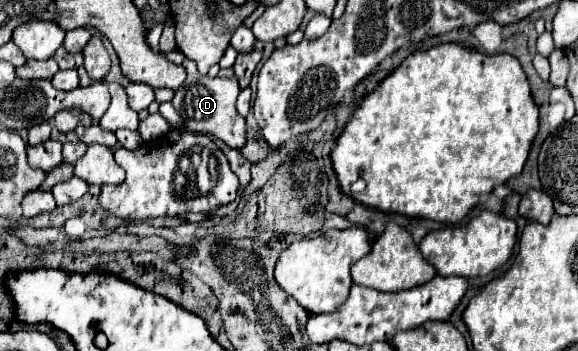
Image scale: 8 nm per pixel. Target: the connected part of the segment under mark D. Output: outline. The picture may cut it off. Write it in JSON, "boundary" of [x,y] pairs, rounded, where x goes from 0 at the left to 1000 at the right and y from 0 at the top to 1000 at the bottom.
{"boundary":[[[317,171],[317,188],[324,199],[320,234],[303,256],[299,302],[317,336],[317,359],[330,376],[348,376],[348,382],[365,382],[372,393],[389,399],[400,422],[420,422],[424,410],[424,336],[410,325],[407,313],[407,285],[413,268],[413,239],[410,222],[362,222],[348,217],[341,205],[341,188],[334,171]]]}

